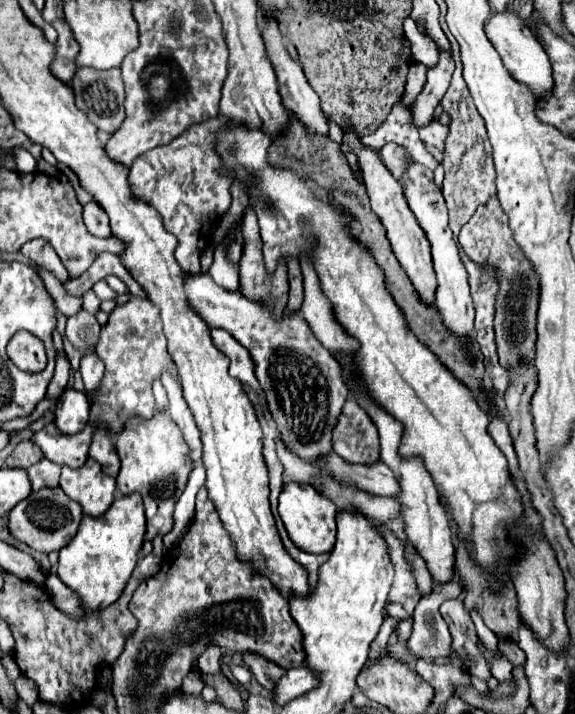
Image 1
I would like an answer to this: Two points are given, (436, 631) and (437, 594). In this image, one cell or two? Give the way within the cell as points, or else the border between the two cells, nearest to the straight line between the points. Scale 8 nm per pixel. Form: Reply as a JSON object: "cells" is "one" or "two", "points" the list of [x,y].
{"cells":"one","points":[[432,630]]}

